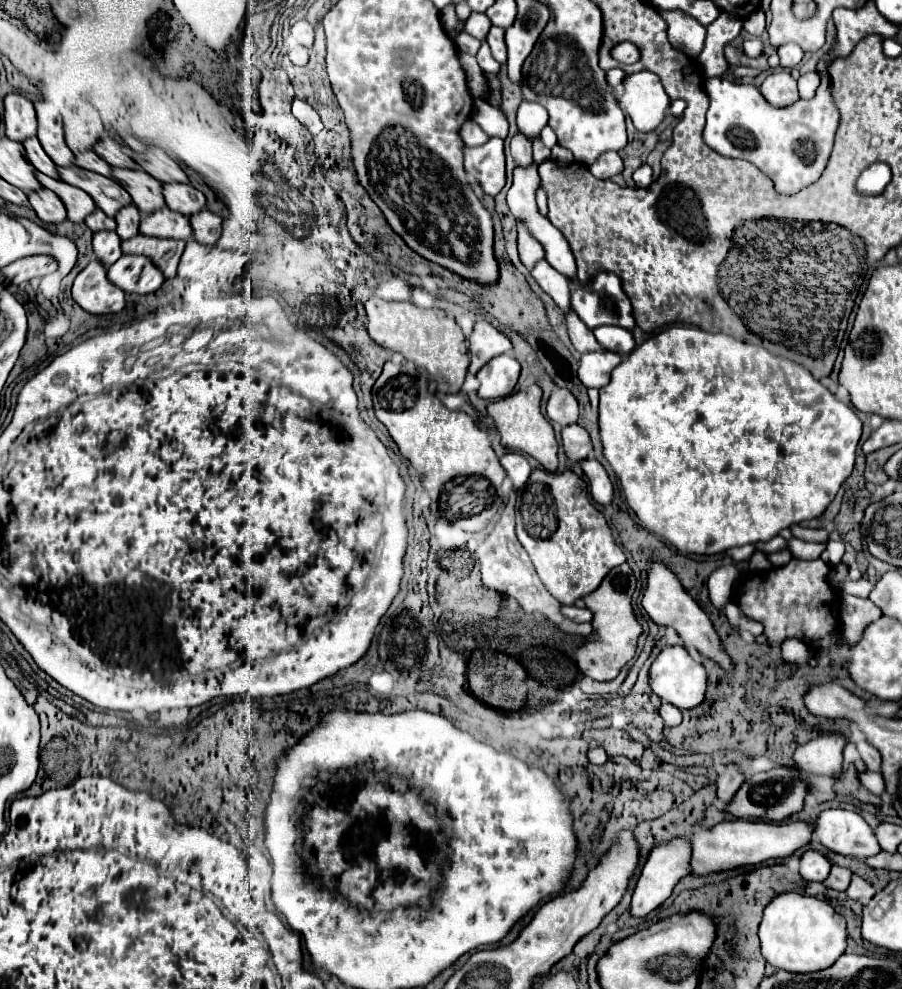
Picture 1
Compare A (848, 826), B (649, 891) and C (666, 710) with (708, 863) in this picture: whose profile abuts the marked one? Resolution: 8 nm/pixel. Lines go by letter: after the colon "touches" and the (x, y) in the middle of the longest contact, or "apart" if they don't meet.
A: touches (813, 831)
B: touches (691, 854)
C: apart

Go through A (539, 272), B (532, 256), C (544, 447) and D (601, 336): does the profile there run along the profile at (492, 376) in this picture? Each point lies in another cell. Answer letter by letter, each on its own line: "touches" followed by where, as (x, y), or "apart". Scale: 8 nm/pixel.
A: apart
B: apart
C: touches (501, 397)
D: apart

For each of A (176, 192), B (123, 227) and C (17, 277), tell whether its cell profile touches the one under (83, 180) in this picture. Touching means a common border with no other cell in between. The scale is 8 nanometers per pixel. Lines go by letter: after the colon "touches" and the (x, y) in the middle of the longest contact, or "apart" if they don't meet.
A: apart
B: touches (121, 208)
C: apart

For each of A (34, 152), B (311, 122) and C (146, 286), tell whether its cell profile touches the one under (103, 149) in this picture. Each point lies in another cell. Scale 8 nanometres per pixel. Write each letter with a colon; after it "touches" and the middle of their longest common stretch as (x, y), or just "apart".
A: apart
B: apart
C: apart

